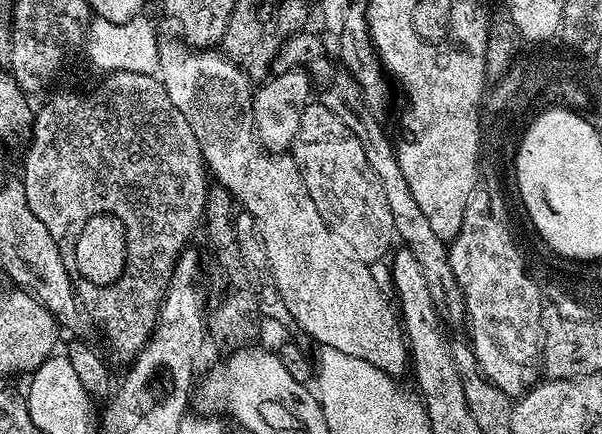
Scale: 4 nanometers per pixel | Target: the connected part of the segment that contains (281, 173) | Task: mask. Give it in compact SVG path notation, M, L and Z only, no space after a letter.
M175 40L160 42L160 82L166 87L166 95L170 95L182 115L186 115L200 144L207 172L211 176L213 173L215 180L227 188L239 204L241 201L240 205L256 221L266 243L270 271L287 310L293 316L295 328L310 337L317 346L325 345L334 351L343 351L346 355L354 355L354 359L366 359L366 363L389 377L400 378L410 358L397 310L391 300L388 302L384 298L381 282L374 279L371 268L365 262L354 259L354 255L347 253L332 238L322 215L318 215L318 207L314 207L314 199L310 199L310 191L306 191L306 183L302 183L302 175L291 152L273 153L260 144L252 114L254 85L248 74L215 48L191 49L183 40Z

